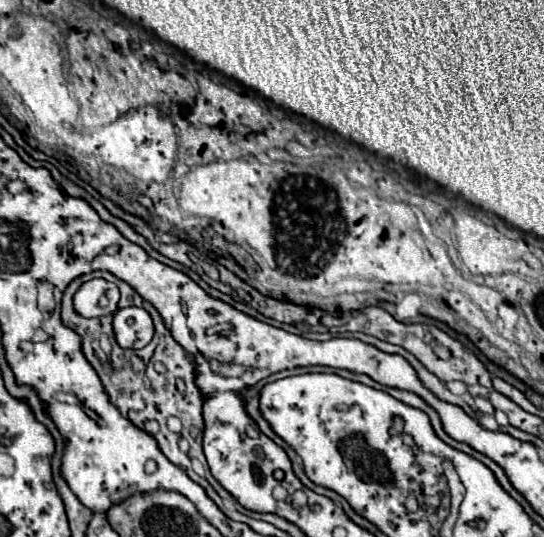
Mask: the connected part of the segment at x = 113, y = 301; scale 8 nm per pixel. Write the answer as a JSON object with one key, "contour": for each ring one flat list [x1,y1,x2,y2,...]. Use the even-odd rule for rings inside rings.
{"contour":[[90,280,74,294,74,308,86,318,108,316,118,310,120,290,106,280]]}

